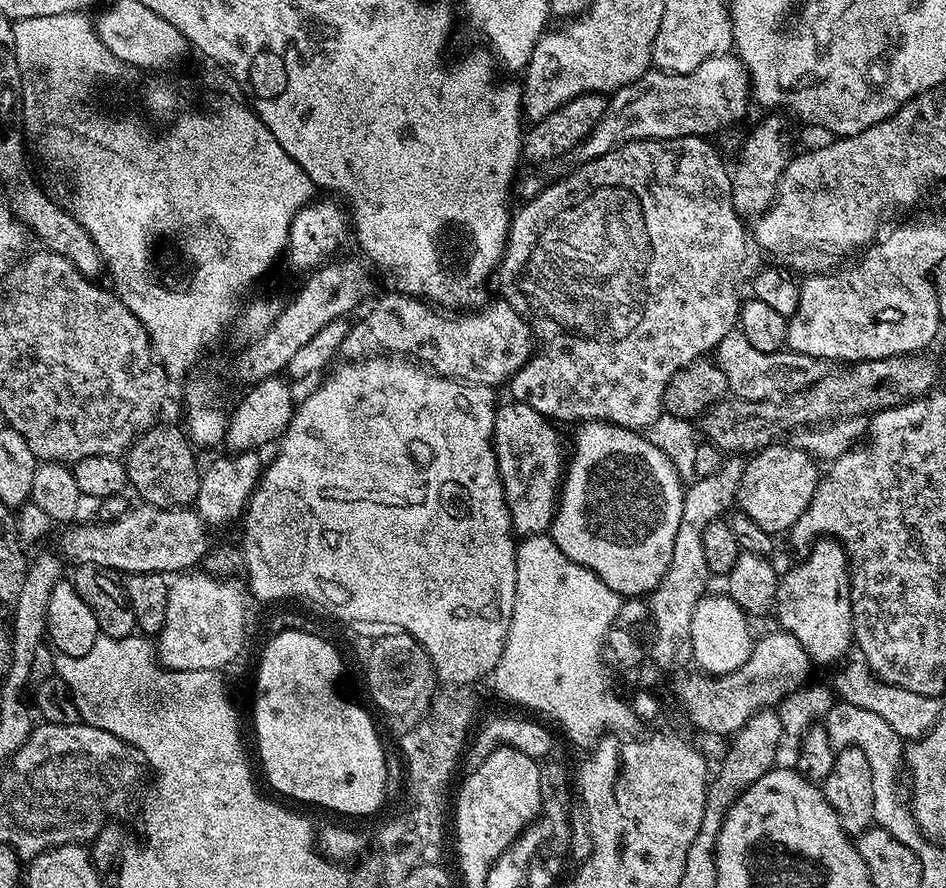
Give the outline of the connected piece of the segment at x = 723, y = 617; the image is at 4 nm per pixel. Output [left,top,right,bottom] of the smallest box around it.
[690,594,754,676]

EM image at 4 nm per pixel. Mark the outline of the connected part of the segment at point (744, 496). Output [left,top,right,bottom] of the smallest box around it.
[736,442,818,534]

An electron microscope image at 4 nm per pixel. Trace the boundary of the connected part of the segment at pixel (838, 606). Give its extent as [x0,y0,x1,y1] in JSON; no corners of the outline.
[774,538,854,664]

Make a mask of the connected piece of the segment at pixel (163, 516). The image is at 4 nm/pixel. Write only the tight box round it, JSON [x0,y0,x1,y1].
[59,507,210,574]

